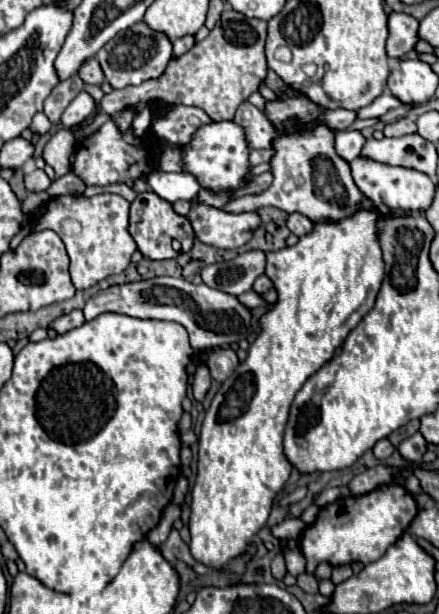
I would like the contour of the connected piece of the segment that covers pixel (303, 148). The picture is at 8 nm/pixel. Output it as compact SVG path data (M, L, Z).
M323 124L309 132L283 134L273 142L273 148L277 150L271 160L273 184L259 196L233 196L233 200L229 200L223 210L239 214L259 206L275 206L289 214L299 212L313 222L339 222L339 218L345 218L351 212L355 214L355 210L369 210L375 204L369 198L363 198L355 186L349 164L335 154L333 138L335 132Z

